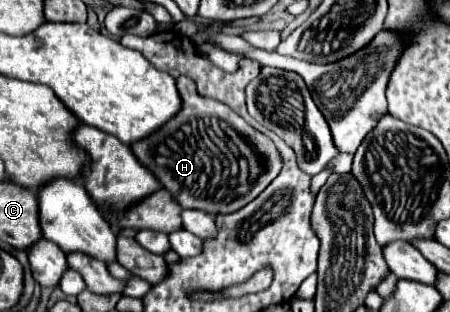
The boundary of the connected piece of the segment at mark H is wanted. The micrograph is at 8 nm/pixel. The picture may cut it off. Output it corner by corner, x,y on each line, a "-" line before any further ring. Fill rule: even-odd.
186,79
176,85
182,97
182,109
176,115
176,121
168,121
162,129
152,133
152,137
136,141
132,151
148,169
152,169
152,173
156,173
164,189
168,189
184,209
200,209
214,217
240,211
280,173
282,155
264,133
250,127
228,105
198,95
192,81
-
228,129
234,129
240,139
224,139
228,137
224,133

